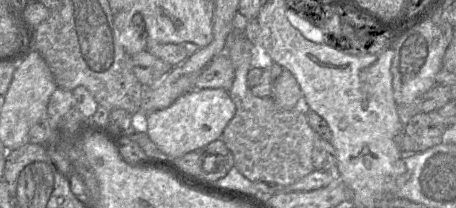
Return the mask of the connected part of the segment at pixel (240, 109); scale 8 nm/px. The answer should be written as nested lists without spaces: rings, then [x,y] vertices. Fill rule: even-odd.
[[[234,29],[226,39],[223,54],[230,59],[235,71],[228,92],[236,112],[221,139],[234,157],[234,166],[252,182],[269,182],[284,187],[314,171],[312,150],[318,137],[308,124],[306,114],[299,110],[282,109],[272,97],[256,97],[248,88],[247,74],[257,65],[258,49],[243,32]]]

